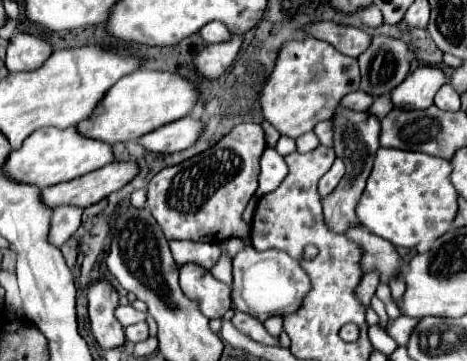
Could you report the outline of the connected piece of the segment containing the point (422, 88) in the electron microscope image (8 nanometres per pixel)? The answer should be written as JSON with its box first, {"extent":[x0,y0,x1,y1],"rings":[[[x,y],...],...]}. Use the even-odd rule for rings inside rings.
{"extent":[390,67,446,109],"rings":[[[436,67],[414,69],[398,87],[392,89],[390,99],[394,109],[428,109],[434,103],[434,95],[444,81],[446,75]]]}

